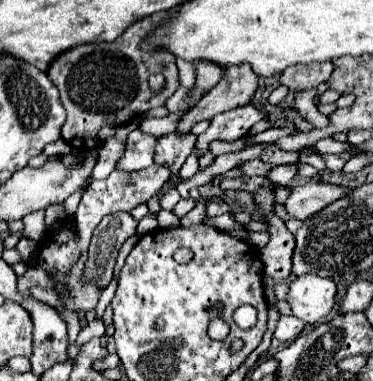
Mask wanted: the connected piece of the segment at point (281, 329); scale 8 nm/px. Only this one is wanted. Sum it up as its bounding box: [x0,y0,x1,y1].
[274,316,304,344]

